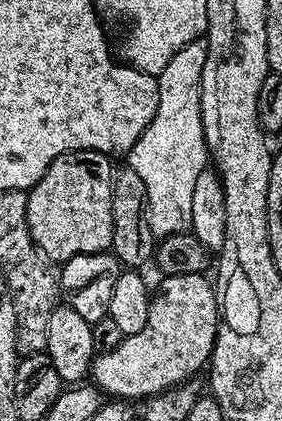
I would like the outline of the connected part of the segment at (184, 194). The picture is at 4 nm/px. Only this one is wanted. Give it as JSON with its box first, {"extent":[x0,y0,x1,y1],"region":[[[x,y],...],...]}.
{"extent":[129,39,209,238],"region":[[[206,39],[181,46],[169,66],[158,74],[159,101],[153,122],[137,138],[129,153],[129,167],[145,182],[147,217],[156,238],[190,233],[193,222],[193,189],[197,177],[209,168],[207,143],[201,126],[201,70],[209,54]]]}

